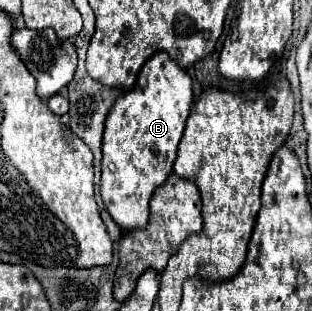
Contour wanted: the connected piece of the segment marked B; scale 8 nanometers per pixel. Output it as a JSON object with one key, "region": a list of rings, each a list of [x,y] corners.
{"region":[[[165,52],[153,54],[145,62],[145,66],[141,68],[133,90],[123,94],[113,104],[113,110],[109,112],[109,118],[105,122],[105,134],[103,134],[103,160],[101,160],[99,192],[101,192],[101,198],[103,198],[103,204],[105,204],[107,212],[111,214],[111,218],[117,222],[117,226],[123,232],[147,226],[151,194],[161,182],[165,182],[165,178],[173,170],[177,144],[183,136],[185,122],[189,118],[191,106],[193,106],[191,78]]]}

